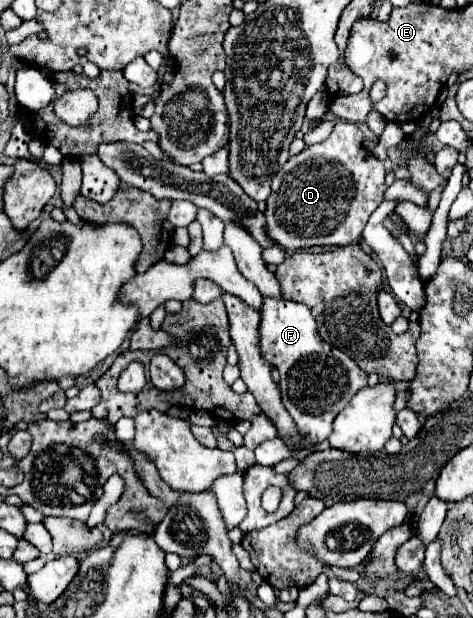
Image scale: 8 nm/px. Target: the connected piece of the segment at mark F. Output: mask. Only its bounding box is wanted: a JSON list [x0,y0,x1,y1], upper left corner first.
[260,297,368,445]

